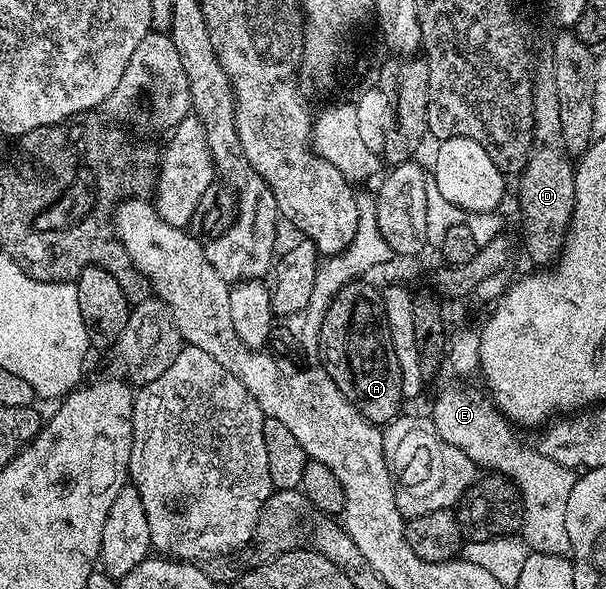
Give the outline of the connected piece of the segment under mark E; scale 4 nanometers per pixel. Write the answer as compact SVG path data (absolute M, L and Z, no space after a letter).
M455 385L447 388L436 399L433 405L433 413L431 412L431 420L437 433L445 442L451 443L464 451L468 458L478 465L478 468L485 469L488 466L486 469L506 476L516 485L520 491L521 505L524 507L519 533L530 552L566 556L572 550L567 534L566 515L568 498L578 479L576 470L563 467L561 463L557 463L550 457L543 456L532 446L525 447L515 437L514 428L508 418L502 416L492 400L483 391L482 393L471 387Z

